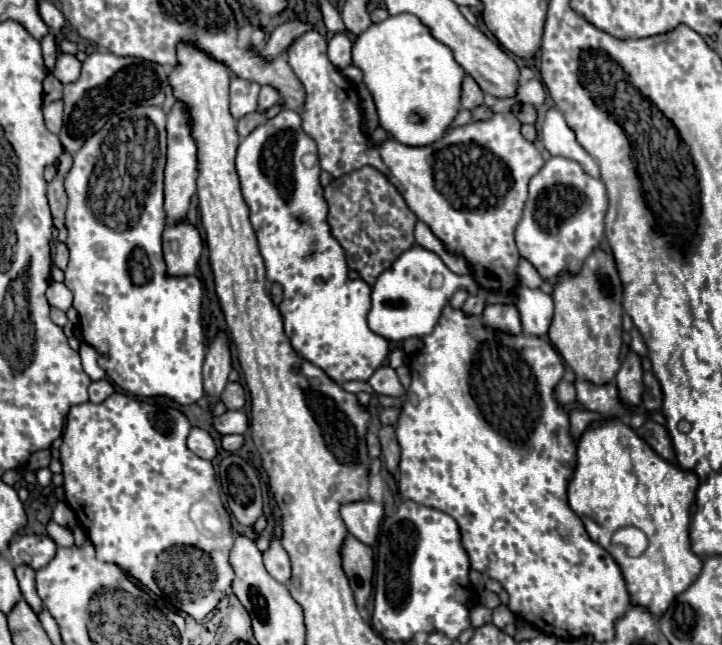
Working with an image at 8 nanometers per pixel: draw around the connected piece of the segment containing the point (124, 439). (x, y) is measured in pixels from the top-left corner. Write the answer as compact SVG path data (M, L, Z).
M112 393L98 405L88 401L70 409L60 445L60 461L64 467L64 491L68 479L66 503L86 529L96 547L96 557L120 565L152 593L200 621L224 599L226 585L230 587L234 579L228 563L234 535L230 515L220 499L214 467L186 447L188 433L190 423L178 409L152 405L126 393Z

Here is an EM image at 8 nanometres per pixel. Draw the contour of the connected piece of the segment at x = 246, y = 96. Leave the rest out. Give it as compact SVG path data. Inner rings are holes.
M234 77L230 83L230 113L234 119L240 119L258 107L258 91L260 85L254 81L246 81Z

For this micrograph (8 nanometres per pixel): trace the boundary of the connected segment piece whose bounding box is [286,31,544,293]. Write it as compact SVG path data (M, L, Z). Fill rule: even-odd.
M308 31L308 33L304 33L304 35L298 37L298 39L288 47L288 51L286 51L288 63L290 63L294 75L300 79L300 83L304 85L304 91L306 91L306 101L304 101L302 111L300 111L302 129L304 129L304 131L316 141L316 145L318 145L320 167L322 167L324 171L328 171L332 177L342 177L344 173L362 169L364 165L370 165L370 167L378 169L378 171L384 173L386 179L402 193L402 197L406 199L408 207L416 213L416 217L418 217L420 221L424 221L424 223L434 231L434 235L444 241L444 245L446 245L452 253L460 253L460 255L464 255L464 257L468 259L468 263L472 265L474 277L478 279L478 283L480 283L484 289L500 291L500 293L512 291L512 289L516 287L516 281L518 281L518 279L516 279L516 265L518 265L518 259L520 259L518 249L516 249L516 243L514 243L514 229L516 229L516 225L518 225L518 221L520 221L520 217L522 217L522 209L524 209L524 203L526 203L526 197L528 197L528 181L530 181L530 179L542 169L542 165L544 165L544 159L542 159L540 151L536 149L536 145L530 143L530 141L526 141L526 139L522 139L522 133L520 133L520 127L522 127L522 125L520 125L520 121L516 119L516 115L514 115L514 113L496 113L496 115L494 115L492 119L488 119L488 121L474 121L474 123L468 123L468 125L464 125L464 127L456 127L456 129L448 131L442 139L438 139L436 143L430 143L430 145L424 145L424 147L408 147L408 145L398 143L396 139L386 139L384 143L374 145L374 143L370 143L370 135L364 133L364 115L362 115L360 95L358 95L356 85L354 85L350 79L346 79L338 67L334 67L334 65L330 63L326 51L328 51L328 39L326 39L324 35L320 35L318 31Z

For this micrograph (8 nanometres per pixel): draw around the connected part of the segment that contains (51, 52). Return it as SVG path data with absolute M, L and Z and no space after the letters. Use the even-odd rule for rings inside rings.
M49 30L47 35L41 41L44 65L46 70L51 73L54 69L56 58L57 58L57 48L55 44L55 34Z

